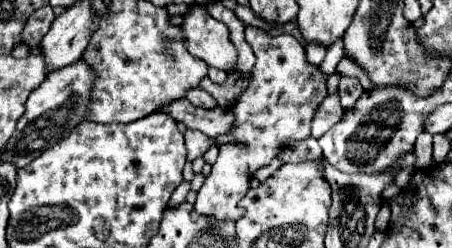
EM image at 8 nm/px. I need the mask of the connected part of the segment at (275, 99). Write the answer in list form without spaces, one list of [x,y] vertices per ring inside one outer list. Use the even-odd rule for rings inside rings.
[[[255,26],[245,28],[245,38],[257,56],[257,62],[249,88],[233,104],[237,126],[231,134],[239,138],[241,144],[219,146],[217,162],[197,192],[195,202],[197,214],[211,216],[215,220],[239,220],[243,210],[237,208],[237,202],[247,194],[251,174],[277,158],[281,142],[309,138],[313,114],[327,96],[325,78],[317,66],[307,62],[299,40],[287,34],[271,38],[267,32]]]

